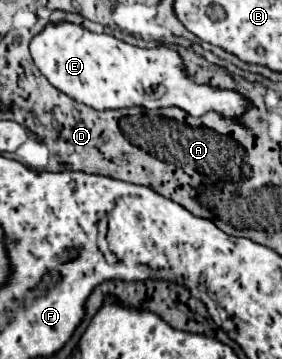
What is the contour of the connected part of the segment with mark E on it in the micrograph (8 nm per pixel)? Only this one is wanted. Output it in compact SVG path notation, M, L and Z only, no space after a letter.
M72 22L46 24L46 28L32 38L30 54L36 68L54 88L94 110L176 106L196 118L212 110L222 118L240 124L242 116L252 106L252 102L236 90L192 82L190 74L184 70L184 60L168 46L157 46L152 50L138 48L116 40L110 34L94 34Z

